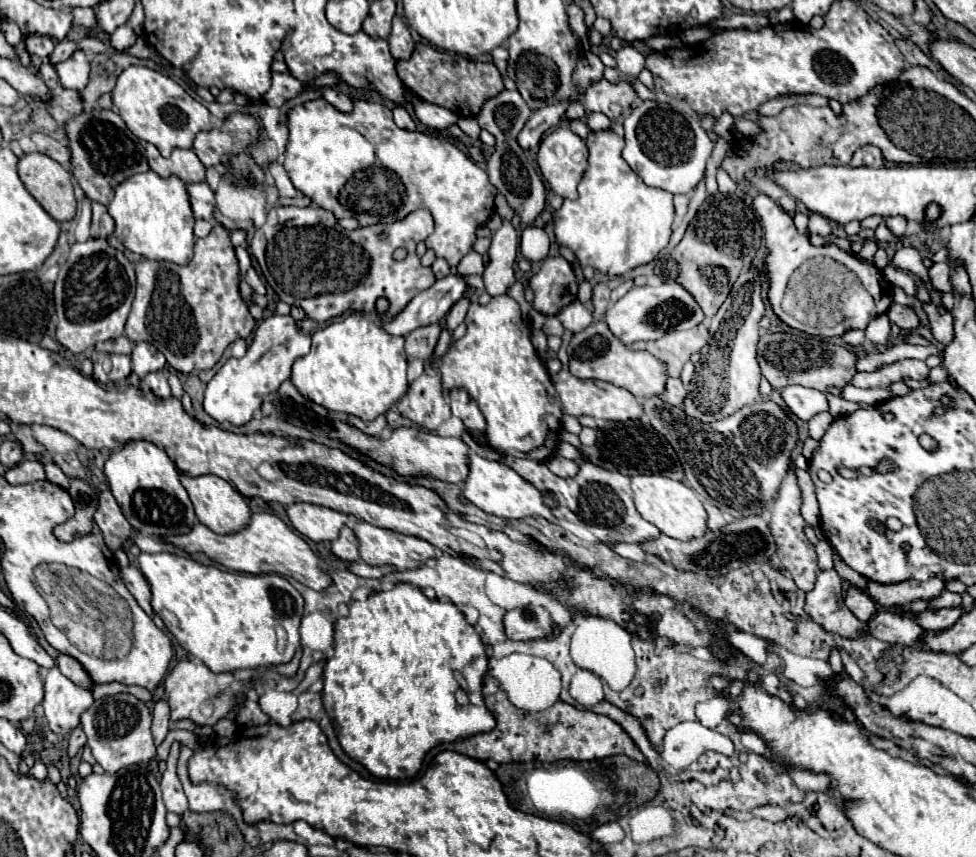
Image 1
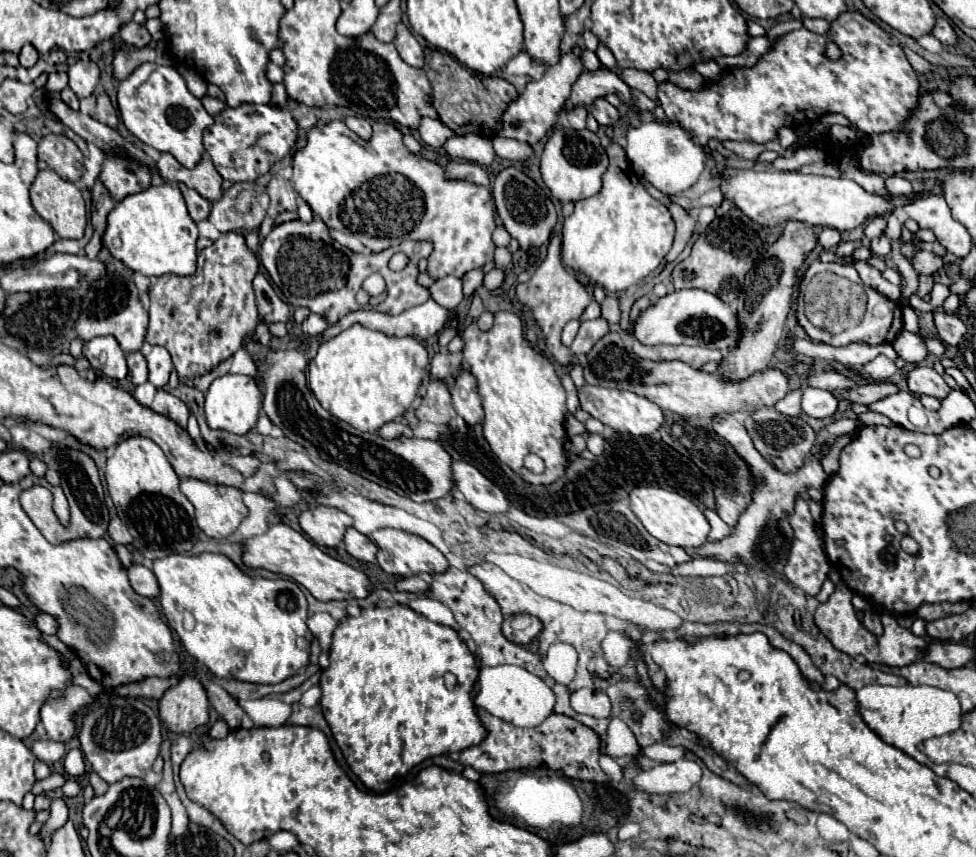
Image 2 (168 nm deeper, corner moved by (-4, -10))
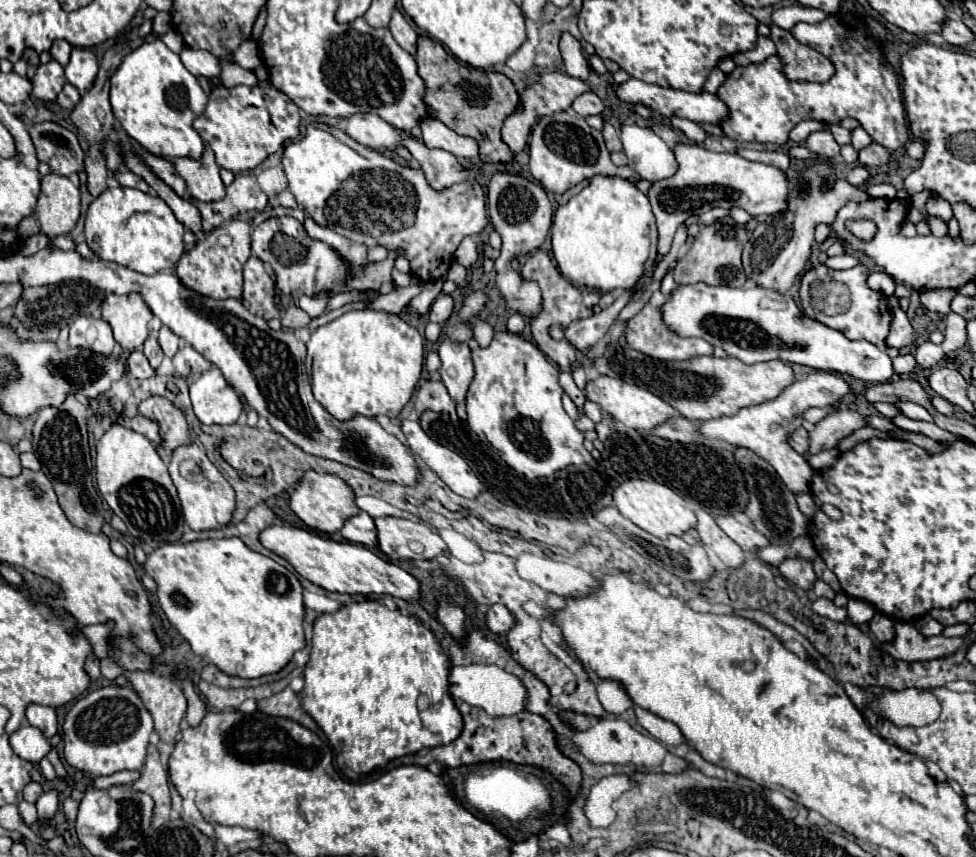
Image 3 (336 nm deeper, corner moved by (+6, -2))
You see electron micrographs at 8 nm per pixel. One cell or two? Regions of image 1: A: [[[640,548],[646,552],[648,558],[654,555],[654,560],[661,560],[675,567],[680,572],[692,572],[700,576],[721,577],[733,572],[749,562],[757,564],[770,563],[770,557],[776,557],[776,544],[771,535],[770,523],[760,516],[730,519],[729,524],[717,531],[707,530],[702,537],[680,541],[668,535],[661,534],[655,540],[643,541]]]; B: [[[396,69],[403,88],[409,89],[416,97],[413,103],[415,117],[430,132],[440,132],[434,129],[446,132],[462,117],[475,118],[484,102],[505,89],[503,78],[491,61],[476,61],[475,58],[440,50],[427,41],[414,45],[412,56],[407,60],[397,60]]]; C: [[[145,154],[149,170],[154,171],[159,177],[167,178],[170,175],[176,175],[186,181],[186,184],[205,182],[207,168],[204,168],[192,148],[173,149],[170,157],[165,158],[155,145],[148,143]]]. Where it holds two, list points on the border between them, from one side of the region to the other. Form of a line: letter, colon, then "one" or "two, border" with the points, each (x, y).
A: one
B: two, border (416, 99), (423, 99), (444, 106), (451, 110), (458, 118)
C: one

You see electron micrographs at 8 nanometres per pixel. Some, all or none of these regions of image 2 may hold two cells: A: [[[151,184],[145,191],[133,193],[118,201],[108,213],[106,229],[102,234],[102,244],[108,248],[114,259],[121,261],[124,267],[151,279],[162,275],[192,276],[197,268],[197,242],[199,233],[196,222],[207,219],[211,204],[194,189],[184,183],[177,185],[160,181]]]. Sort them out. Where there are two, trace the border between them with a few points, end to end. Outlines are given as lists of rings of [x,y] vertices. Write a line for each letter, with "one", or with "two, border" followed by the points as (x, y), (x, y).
A: two, border (177, 185), (186, 205), (187, 213), (195, 222)

